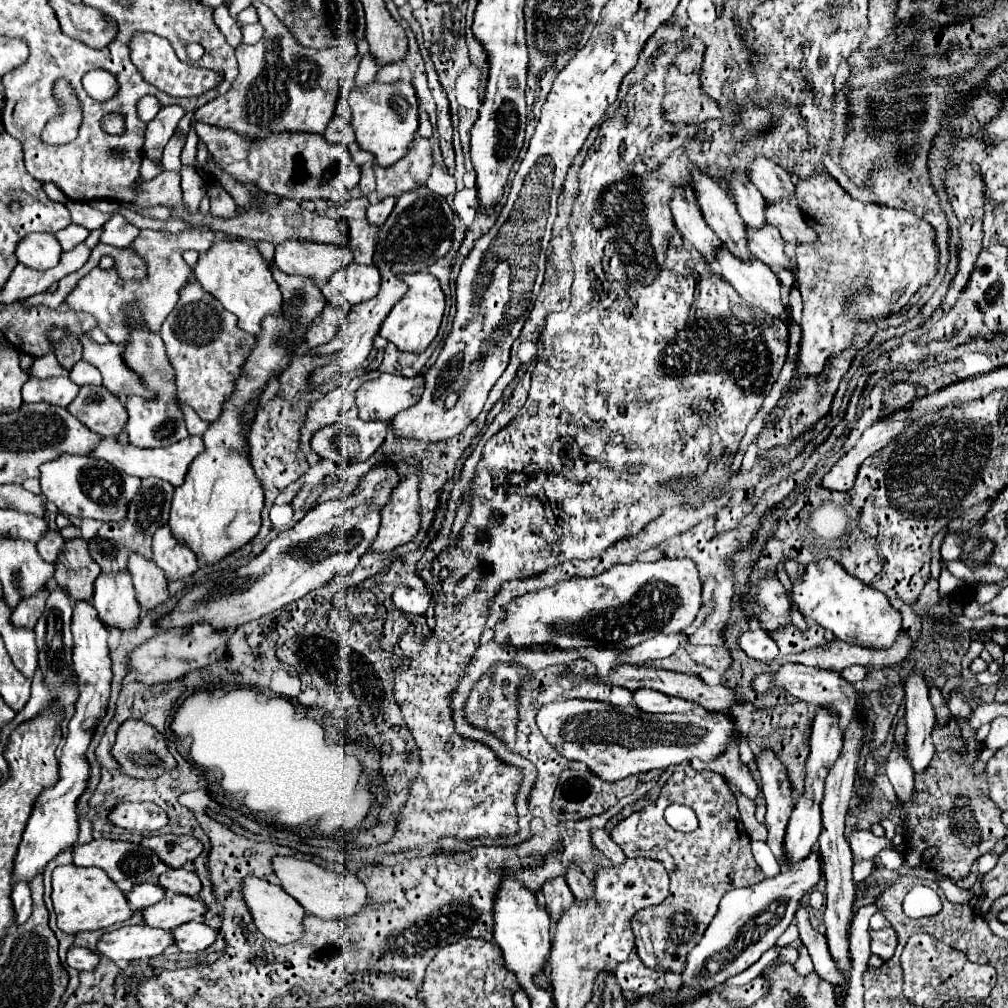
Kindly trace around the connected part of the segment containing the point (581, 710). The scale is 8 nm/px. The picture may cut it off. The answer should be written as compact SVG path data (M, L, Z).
M561 700L545 704L537 712L537 726L555 750L577 762L585 762L599 778L615 782L631 774L665 770L699 758L713 762L725 752L729 740L737 740L735 718L723 712L699 708L689 714L647 714L637 706L613 706L599 700Z

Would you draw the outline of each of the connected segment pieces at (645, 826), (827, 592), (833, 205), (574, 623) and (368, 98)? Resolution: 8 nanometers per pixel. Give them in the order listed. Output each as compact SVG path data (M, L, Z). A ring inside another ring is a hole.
M689 764L675 770L663 786L657 802L621 820L611 830L611 838L621 846L627 858L653 858L665 866L671 878L669 896L653 908L639 910L631 922L637 938L637 954L645 966L655 970L681 972L685 968L687 952L699 944L705 928L717 914L721 898L733 888L753 886L765 878L753 860L751 840L741 824L737 800L731 788L719 774L699 774ZM671 804L693 808L699 818L699 828L691 834L673 830L664 818L665 808Z
M819 560L815 564L809 564L805 568L803 580L801 584L793 586L793 600L799 606L799 612L805 618L815 620L819 626L831 630L839 640L845 640L847 644L857 644L857 646L865 646L865 648L891 648L893 640L897 640L897 636L903 630L903 616L899 610L895 610L887 596L875 588L869 588L867 584L863 584L859 578L847 574L841 564L837 564L835 560Z
M813 176L809 180L797 180L795 198L801 204L807 224L819 234L817 244L797 246L797 282L803 296L803 316L801 316L801 352L795 372L795 388L807 376L815 376L823 370L825 362L849 348L855 340L857 324L887 318L901 312L901 308L911 300L911 296L925 284L929 284L937 274L939 248L935 242L935 230L923 218L901 210L901 208L879 208L879 204L863 204L851 198L833 178Z
M689 558L659 560L653 564L633 562L617 564L611 570L593 578L571 578L553 588L537 590L521 596L507 606L507 618L495 628L495 640L511 646L555 644L559 648L631 648L653 638L657 632L681 632L693 624L701 608L701 580L695 564Z
M373 82L367 88L353 88L349 94L349 106L351 106L351 126L349 124L347 126L350 127L351 134L353 128L357 144L367 152L371 152L379 166L383 168L393 166L407 154L419 128L419 102L413 86L405 84L401 92L393 92L393 84L379 84L379 82Z

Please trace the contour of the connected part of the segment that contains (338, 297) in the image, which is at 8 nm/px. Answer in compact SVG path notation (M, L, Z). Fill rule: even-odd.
M353 262L347 268L339 270L331 280L335 282L337 288L333 290L331 288L333 282L331 282L331 284L327 284L329 288L325 286L321 292L329 302L335 302L335 304L341 304L341 300L345 300L349 304L365 302L365 300L377 296L379 286L381 286L381 274L375 264L363 266L363 264Z

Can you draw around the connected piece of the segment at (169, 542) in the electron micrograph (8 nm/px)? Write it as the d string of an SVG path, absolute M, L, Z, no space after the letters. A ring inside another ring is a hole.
M169 526L159 528L153 536L153 560L165 572L167 582L185 580L199 570L195 554L171 536Z

